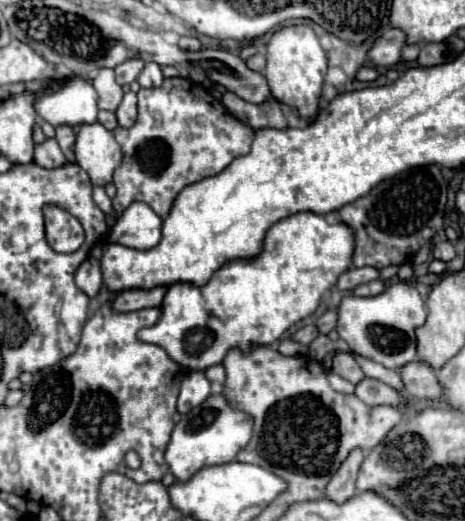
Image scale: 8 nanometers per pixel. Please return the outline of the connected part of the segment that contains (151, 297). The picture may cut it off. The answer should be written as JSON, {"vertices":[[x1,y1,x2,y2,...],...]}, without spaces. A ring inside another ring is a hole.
{"vertices":[[166,288,120,292,112,302,112,310,134,312,134,310,144,310,144,308,156,308,156,306,160,306,164,292,166,292]]}

